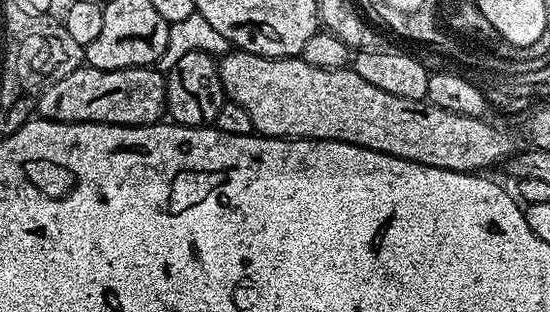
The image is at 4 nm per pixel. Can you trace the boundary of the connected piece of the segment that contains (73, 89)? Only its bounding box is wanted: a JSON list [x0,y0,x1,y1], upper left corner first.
[38,67,165,125]

